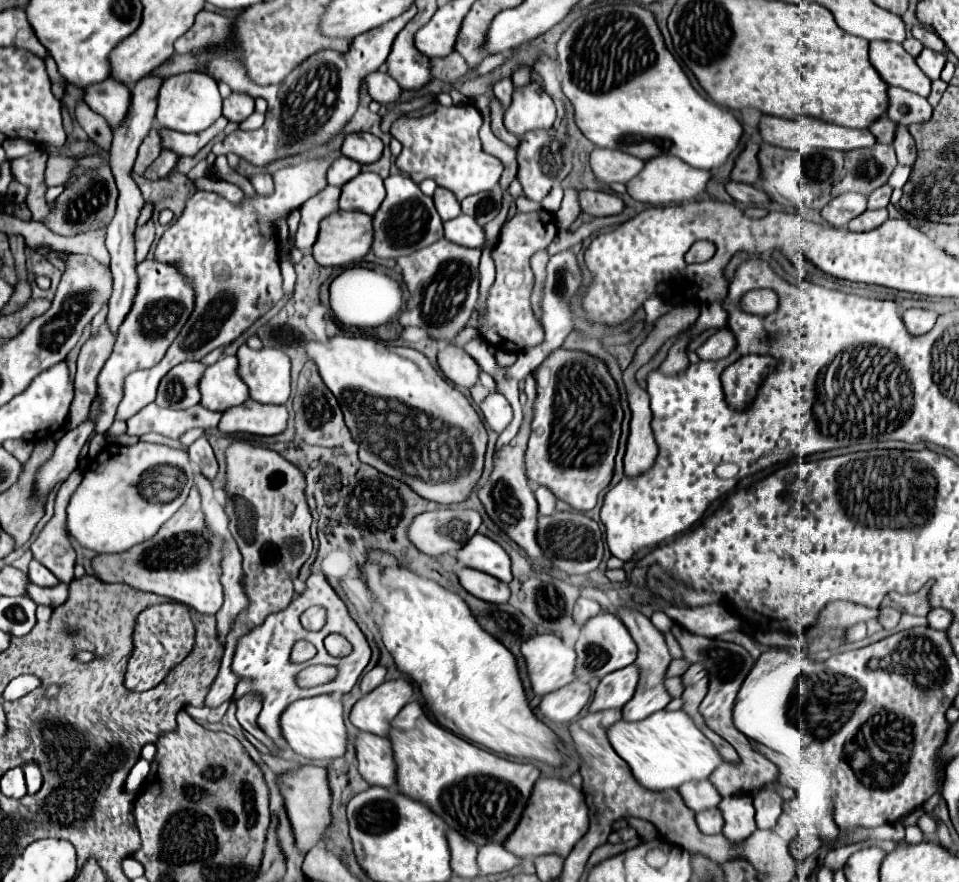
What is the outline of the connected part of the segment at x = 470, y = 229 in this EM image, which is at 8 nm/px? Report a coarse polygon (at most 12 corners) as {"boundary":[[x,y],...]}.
{"boundary":[[460,214],[444,222],[444,238],[466,248],[484,244],[484,230]]}

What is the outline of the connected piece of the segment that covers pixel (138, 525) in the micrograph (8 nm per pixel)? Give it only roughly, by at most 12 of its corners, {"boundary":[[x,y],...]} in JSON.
{"boundary":[[108,444],[68,504],[100,554],[148,538],[186,502],[188,454]]}

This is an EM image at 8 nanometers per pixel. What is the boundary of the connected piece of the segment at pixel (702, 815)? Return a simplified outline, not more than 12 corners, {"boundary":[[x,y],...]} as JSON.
{"boundary":[[702,810],[696,824],[704,834],[720,834],[722,812]]}

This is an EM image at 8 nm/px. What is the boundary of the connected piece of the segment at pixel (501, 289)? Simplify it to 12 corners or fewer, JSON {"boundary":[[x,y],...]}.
{"boundary":[[546,210],[506,220],[480,330],[508,352],[542,342],[530,258],[556,237]]}

